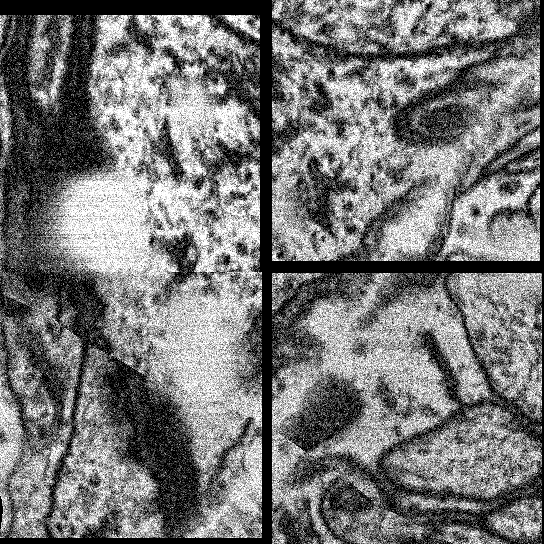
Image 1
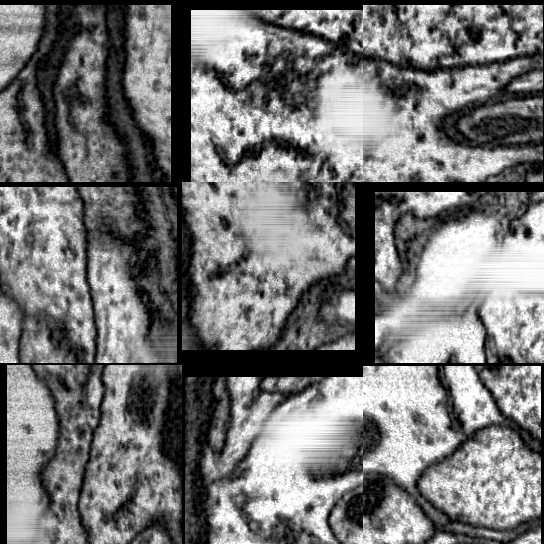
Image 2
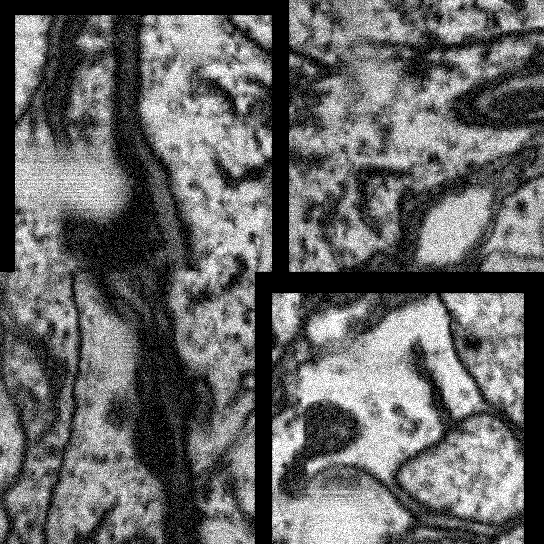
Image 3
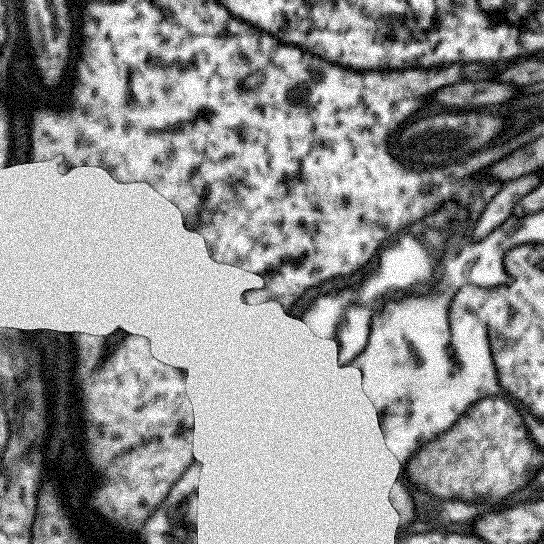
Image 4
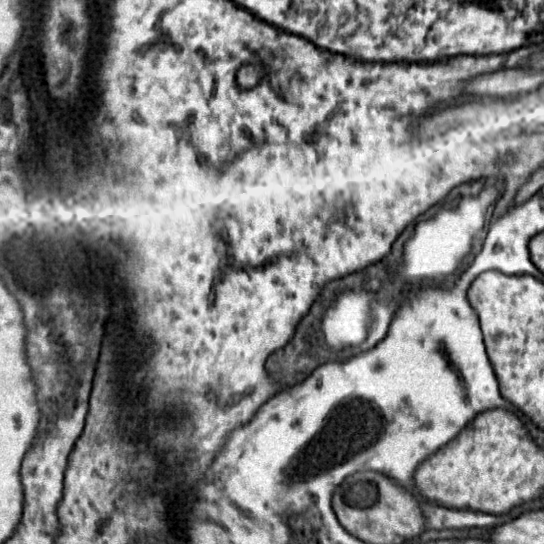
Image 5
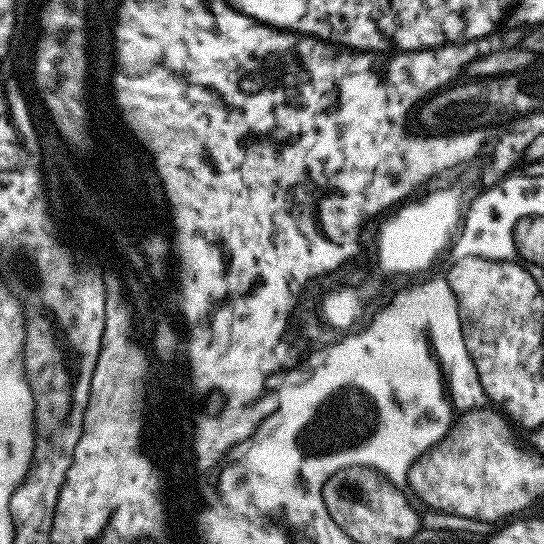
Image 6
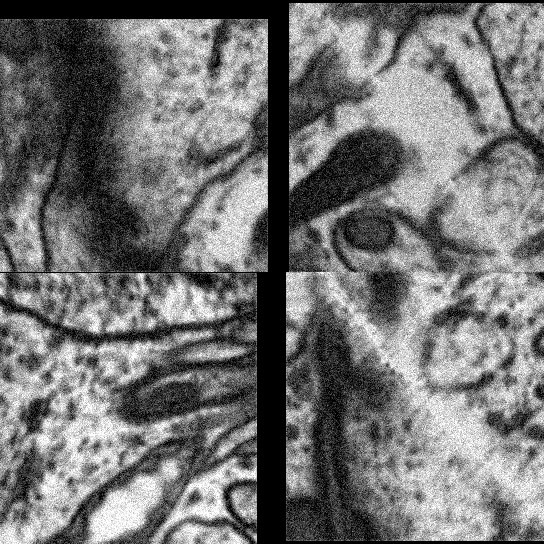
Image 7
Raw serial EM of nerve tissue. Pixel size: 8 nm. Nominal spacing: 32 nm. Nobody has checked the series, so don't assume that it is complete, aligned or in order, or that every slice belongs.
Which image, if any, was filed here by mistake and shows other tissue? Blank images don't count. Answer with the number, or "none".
none

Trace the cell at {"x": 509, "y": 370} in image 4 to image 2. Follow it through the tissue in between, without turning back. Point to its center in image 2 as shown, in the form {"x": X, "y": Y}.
{"x": 530, "y": 354}

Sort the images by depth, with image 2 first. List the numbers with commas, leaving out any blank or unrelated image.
2, 3, 6, 1, 5, 7, 4

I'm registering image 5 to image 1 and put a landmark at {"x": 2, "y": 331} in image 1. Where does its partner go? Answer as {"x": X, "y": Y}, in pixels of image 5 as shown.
{"x": 23, "y": 307}

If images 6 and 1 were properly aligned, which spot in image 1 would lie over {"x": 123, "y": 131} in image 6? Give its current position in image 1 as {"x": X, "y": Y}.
{"x": 95, "y": 124}

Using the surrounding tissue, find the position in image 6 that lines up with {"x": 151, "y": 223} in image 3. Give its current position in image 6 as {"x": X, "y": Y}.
{"x": 142, "y": 196}

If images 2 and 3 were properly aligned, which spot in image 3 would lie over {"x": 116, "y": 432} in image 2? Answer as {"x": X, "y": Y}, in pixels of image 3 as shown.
{"x": 92, "y": 446}

